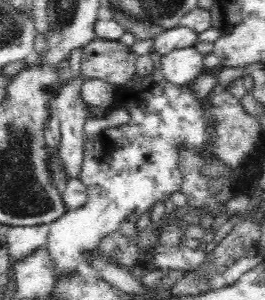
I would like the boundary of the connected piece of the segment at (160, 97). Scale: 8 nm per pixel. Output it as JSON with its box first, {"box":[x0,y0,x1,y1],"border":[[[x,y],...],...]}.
{"box":[47,67,224,280],"border":[[[224,67],[203,68],[191,80],[183,84],[174,84],[164,76],[160,81],[154,80],[152,74],[140,76],[136,74],[131,80],[126,81],[116,90],[115,104],[110,110],[106,110],[104,116],[114,109],[125,109],[129,115],[127,124],[108,125],[102,128],[96,135],[85,136],[82,146],[82,161],[77,178],[86,186],[87,201],[81,208],[69,210],[62,214],[49,229],[47,243],[50,254],[56,260],[56,280],[76,269],[76,263],[87,262],[94,256],[94,249],[99,241],[107,233],[119,229],[122,221],[126,221],[130,215],[142,217],[148,213],[157,203],[165,204],[170,197],[178,191],[182,192],[184,176],[180,169],[180,149],[189,149],[197,157],[204,155],[206,149],[206,117],[201,99],[196,98],[192,85],[204,77],[218,77]]]}

